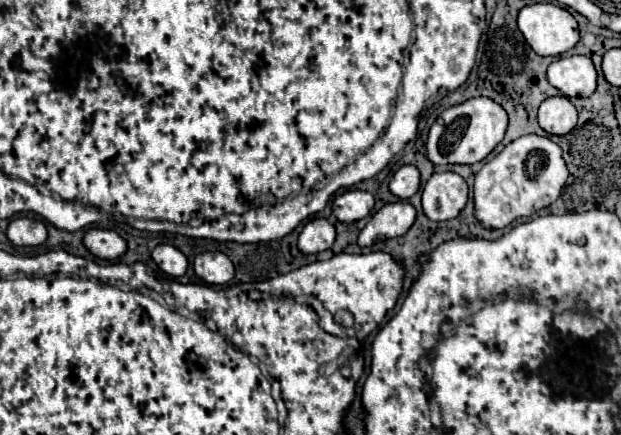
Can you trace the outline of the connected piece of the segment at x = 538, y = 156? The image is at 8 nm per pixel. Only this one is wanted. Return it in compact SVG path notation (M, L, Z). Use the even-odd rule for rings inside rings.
M524 135L508 143L494 159L484 163L474 183L476 217L484 227L504 229L518 217L528 217L542 207L552 205L566 185L568 167L562 159L562 149L548 137Z

